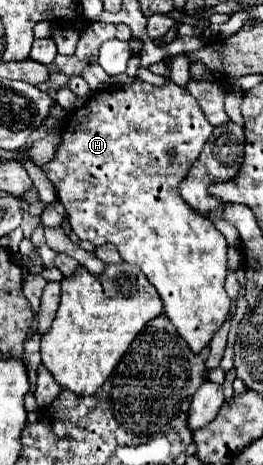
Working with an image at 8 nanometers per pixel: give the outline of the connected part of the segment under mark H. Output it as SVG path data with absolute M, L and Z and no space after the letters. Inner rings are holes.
M136 79L124 91L116 91L112 85L106 91L94 93L84 107L74 109L66 119L66 131L62 133L56 157L42 167L58 191L58 201L66 209L72 231L96 247L112 243L126 263L138 265L156 287L164 303L164 315L174 323L178 335L194 353L210 345L210 339L218 327L222 327L232 307L232 299L224 291L228 243L224 235L186 205L178 193L178 185L198 159L212 129L198 101L186 89L172 81L164 87L154 87ZM170 149L174 149L176 155L170 155Z

